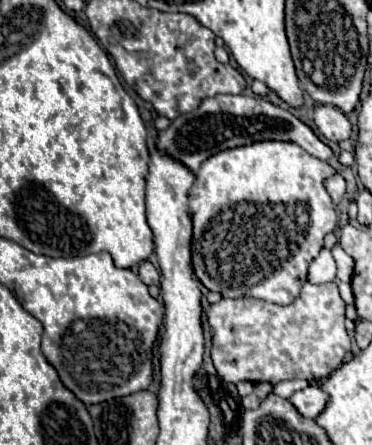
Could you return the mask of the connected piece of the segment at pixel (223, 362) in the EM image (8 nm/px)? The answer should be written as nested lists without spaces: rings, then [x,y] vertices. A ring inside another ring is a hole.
[[[304,283],[300,295],[290,305],[240,297],[222,299],[206,311],[212,327],[212,361],[224,381],[270,383],[330,377],[350,353],[350,337],[344,327],[344,301],[336,283]]]

